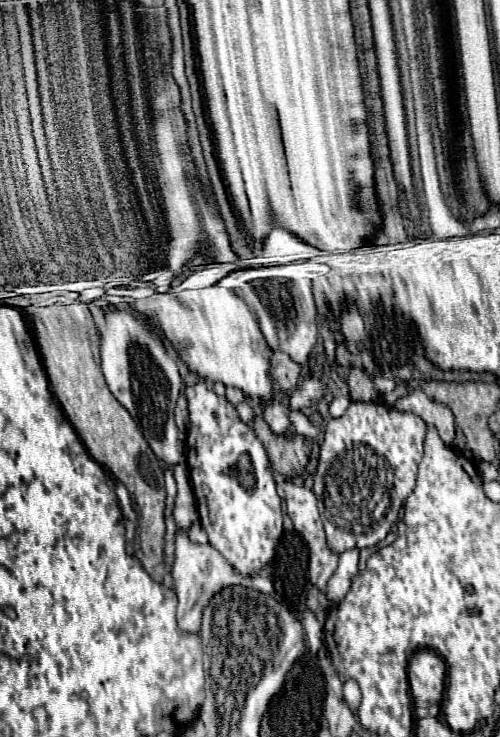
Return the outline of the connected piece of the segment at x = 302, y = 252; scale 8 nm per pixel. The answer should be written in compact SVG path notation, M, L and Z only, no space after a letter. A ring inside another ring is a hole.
M273 221L273 229L269 231L265 243L263 243L263 251L259 257L253 257L249 261L241 261L241 267L269 267L269 265L287 265L299 259L311 259L317 255L325 255L325 251L311 247L309 243L301 241L297 235L293 235L291 231L279 227Z

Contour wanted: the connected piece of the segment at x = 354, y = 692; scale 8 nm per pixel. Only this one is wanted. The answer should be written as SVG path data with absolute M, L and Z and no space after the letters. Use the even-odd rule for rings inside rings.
M353 679L345 681L345 685L343 685L343 697L345 697L345 703L347 703L347 707L351 711L359 709L359 705L361 705L361 691L359 691L359 685Z

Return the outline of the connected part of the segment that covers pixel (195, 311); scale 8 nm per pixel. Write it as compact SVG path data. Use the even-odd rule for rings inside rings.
M211 285L197 291L153 293L147 299L127 299L129 307L139 315L157 319L157 327L173 343L191 373L209 383L221 381L225 387L237 387L253 399L271 401L275 391L269 381L267 359L271 349L249 307L229 289ZM181 345L181 349L179 349Z

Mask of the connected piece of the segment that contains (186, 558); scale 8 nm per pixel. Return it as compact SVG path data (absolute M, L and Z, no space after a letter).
M177 533L177 549L175 549L175 563L173 563L173 579L175 579L175 593L179 597L179 607L177 607L177 623L179 629L185 633L199 633L201 629L201 617L203 617L203 609L209 605L209 601L213 599L213 595L217 595L219 591L223 591L229 585L243 585L243 587L251 587L257 589L257 581L255 577L249 575L241 575L239 571L235 571L225 559L223 555L213 549L211 545L193 545L187 537L187 533Z

